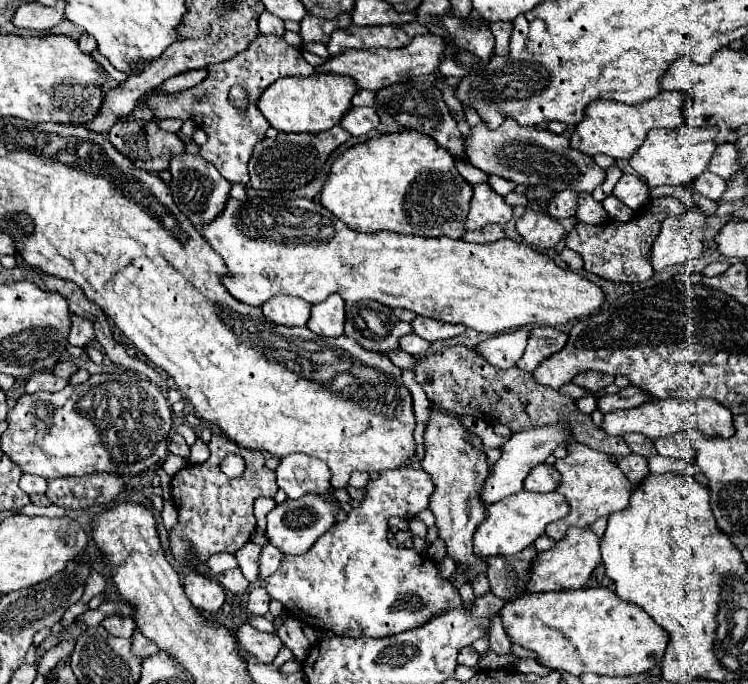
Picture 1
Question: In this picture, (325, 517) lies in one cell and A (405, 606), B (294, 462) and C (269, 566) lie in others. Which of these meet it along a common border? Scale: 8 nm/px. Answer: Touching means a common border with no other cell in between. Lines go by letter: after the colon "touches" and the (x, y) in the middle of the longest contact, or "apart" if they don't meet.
A: touches (313, 542)
B: touches (308, 493)
C: touches (277, 548)

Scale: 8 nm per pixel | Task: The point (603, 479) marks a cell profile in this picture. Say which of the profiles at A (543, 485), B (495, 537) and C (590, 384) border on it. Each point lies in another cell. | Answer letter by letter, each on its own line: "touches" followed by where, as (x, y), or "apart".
A: touches (559, 475)
B: touches (562, 517)
C: apart

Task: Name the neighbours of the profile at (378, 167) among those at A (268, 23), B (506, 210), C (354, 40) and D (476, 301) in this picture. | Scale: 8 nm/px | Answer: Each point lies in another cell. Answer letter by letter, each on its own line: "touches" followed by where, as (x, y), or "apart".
A: apart
B: touches (469, 208)
C: apart
D: touches (383, 230)

